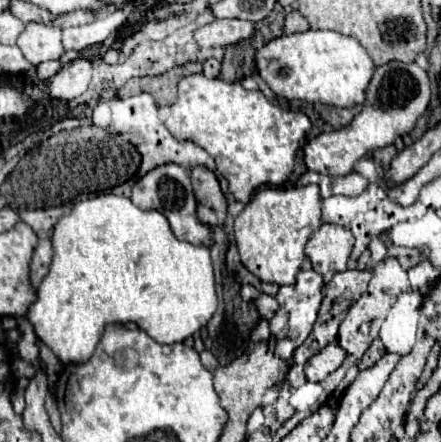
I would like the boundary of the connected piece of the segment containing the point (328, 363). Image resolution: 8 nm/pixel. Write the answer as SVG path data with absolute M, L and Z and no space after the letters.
M330 343L326 345L320 353L316 353L308 365L306 365L306 377L308 381L324 381L330 373L334 373L342 361L346 359L346 351L338 345L338 343Z

